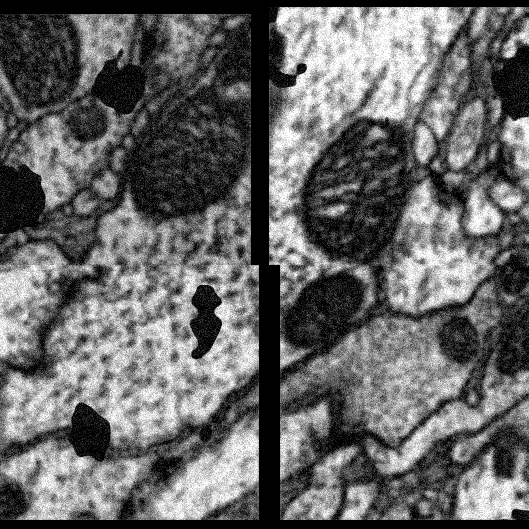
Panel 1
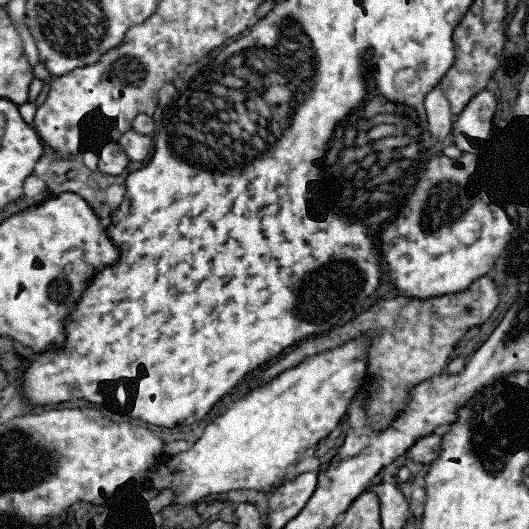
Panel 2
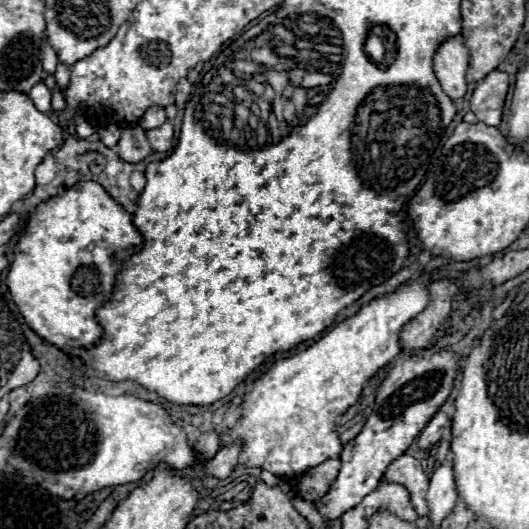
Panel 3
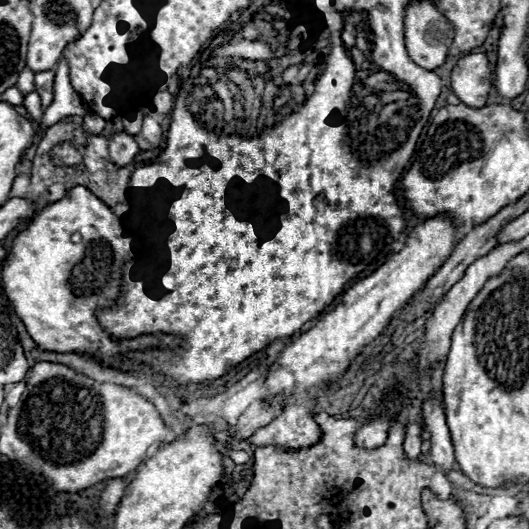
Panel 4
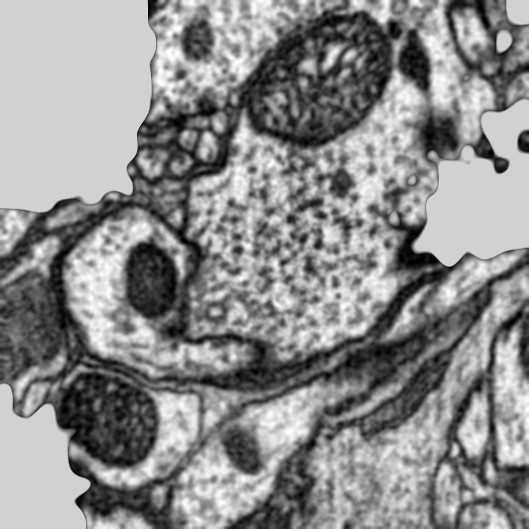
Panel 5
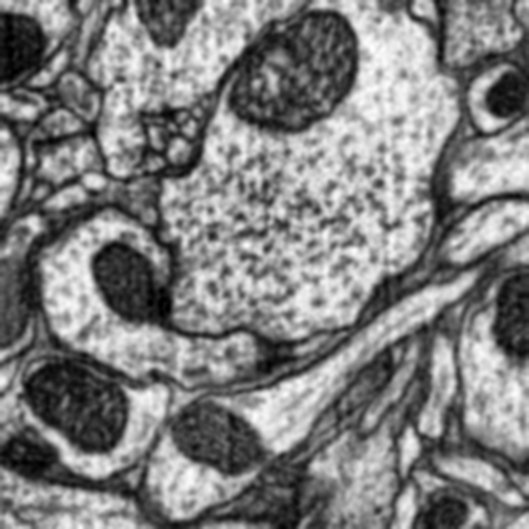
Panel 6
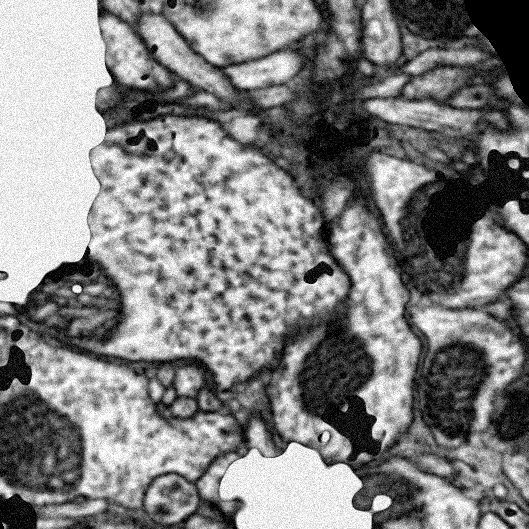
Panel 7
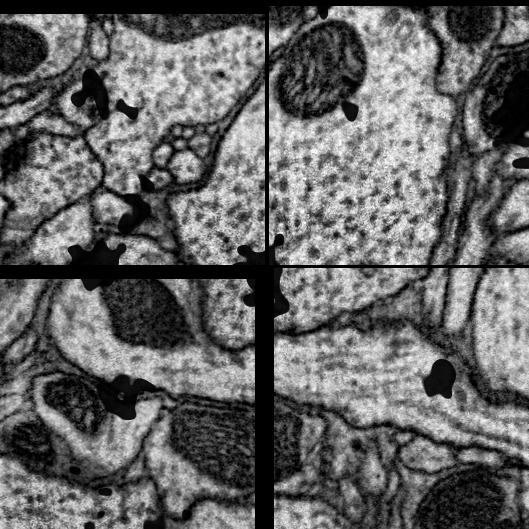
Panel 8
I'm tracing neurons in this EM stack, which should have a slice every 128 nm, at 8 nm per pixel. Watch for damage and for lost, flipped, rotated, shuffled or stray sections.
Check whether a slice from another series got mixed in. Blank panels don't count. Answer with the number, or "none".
none

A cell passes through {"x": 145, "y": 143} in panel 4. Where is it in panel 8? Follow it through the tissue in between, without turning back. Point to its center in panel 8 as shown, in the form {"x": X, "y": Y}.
{"x": 187, "y": 167}

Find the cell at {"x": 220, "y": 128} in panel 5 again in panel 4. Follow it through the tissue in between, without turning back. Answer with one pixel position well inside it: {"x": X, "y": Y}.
{"x": 163, "y": 103}

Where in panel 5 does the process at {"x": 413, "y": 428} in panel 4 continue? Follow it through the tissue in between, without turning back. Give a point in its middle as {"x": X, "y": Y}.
{"x": 448, "y": 485}

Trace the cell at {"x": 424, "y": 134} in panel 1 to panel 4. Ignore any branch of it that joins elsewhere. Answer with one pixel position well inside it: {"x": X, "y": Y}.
{"x": 428, "y": 33}

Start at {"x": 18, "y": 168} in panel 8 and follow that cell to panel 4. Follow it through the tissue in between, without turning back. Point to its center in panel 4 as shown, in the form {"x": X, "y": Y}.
{"x": 64, "y": 155}

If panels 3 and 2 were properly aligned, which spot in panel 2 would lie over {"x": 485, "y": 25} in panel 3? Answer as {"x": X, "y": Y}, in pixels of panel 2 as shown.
{"x": 471, "y": 49}

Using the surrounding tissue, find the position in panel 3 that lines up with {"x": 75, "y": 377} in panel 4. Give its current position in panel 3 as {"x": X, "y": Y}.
{"x": 84, "y": 378}

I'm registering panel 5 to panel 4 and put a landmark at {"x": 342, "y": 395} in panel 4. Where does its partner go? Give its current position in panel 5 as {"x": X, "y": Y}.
{"x": 385, "y": 412}

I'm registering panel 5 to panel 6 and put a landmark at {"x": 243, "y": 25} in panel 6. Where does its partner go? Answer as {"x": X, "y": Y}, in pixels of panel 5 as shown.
{"x": 277, "y": 30}

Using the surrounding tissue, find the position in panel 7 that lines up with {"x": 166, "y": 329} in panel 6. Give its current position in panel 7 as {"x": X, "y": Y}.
{"x": 360, "y": 334}

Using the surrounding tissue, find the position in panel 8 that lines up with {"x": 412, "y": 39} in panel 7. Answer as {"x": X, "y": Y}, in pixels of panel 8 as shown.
{"x": 431, "y": 486}

